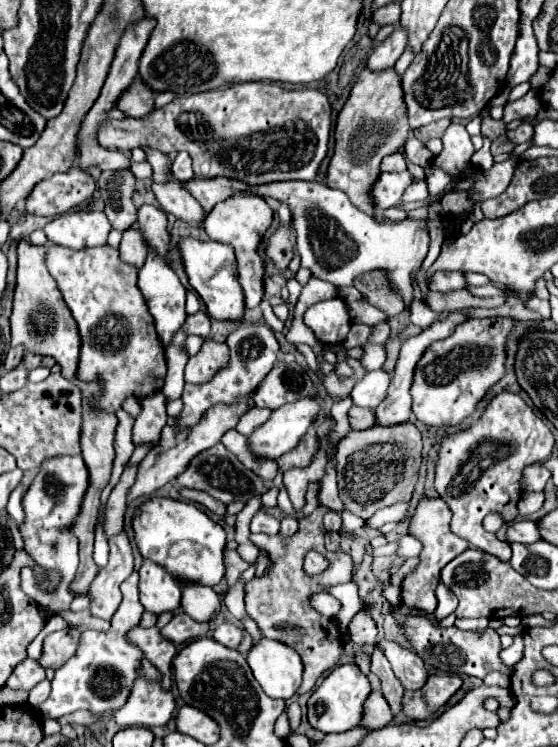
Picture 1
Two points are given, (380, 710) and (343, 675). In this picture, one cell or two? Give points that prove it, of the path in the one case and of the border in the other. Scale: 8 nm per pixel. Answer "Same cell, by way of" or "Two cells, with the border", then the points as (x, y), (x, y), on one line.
Two cells, with the border (358, 726), (362, 717), (365, 701), (368, 699), (369, 695), (372, 692)

